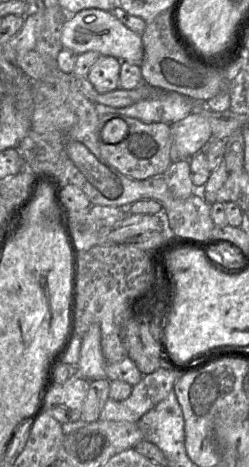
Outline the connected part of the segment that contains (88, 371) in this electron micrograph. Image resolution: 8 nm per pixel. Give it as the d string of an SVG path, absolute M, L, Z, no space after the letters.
M93 323L81 339L80 357L77 363L79 375L89 381L105 379L106 359L101 350L101 331Z

